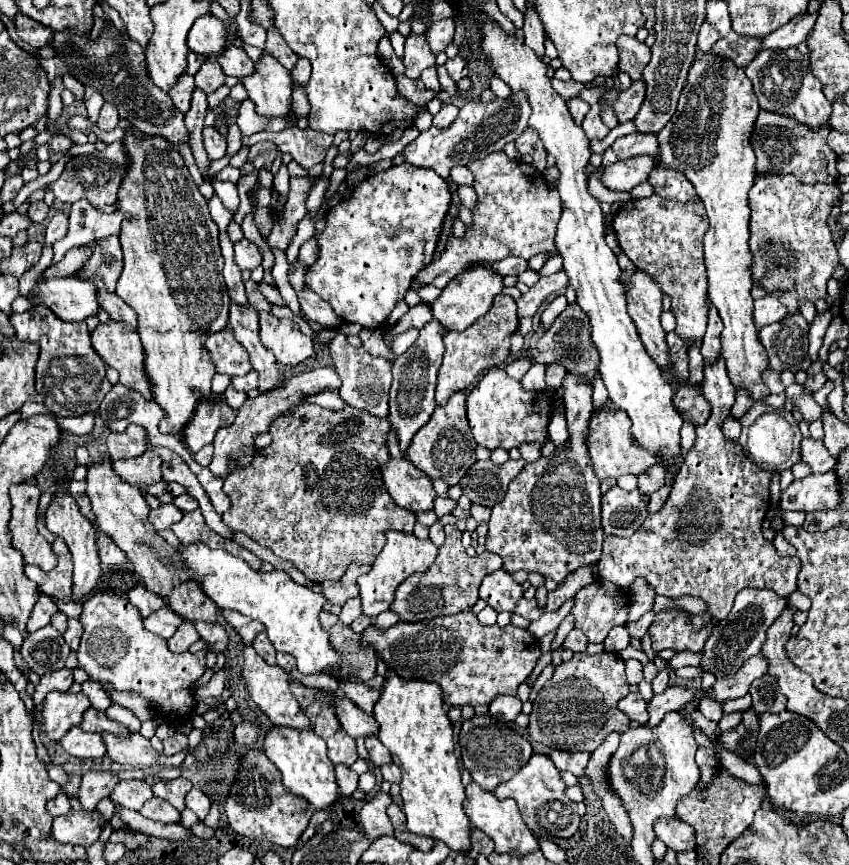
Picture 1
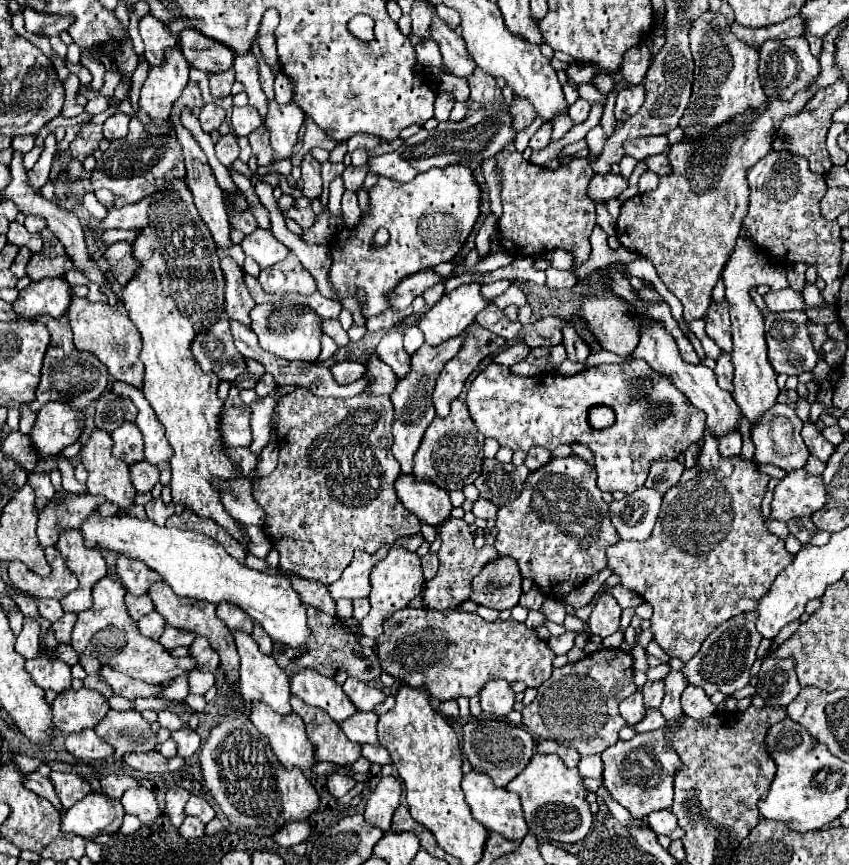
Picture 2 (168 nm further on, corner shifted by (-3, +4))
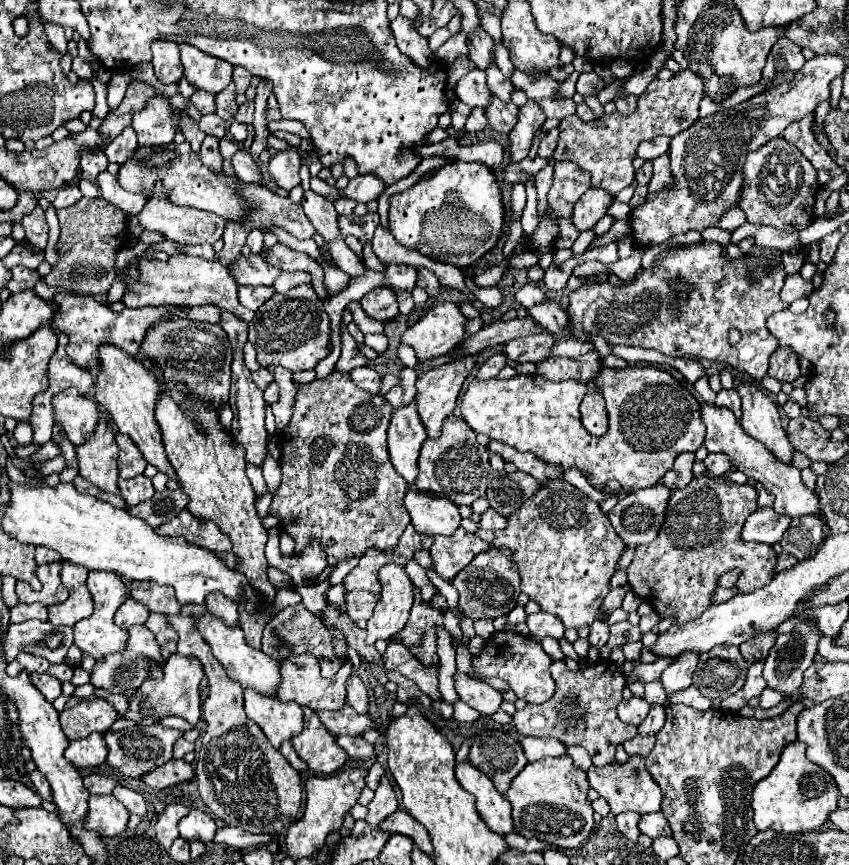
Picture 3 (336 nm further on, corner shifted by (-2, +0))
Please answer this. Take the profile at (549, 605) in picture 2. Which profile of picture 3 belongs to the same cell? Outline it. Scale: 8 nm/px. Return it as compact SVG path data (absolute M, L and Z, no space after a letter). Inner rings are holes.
M536 612L530 614L526 618L526 624L530 628L530 634L534 640L542 640L544 636L552 636L552 638L562 638L564 636L564 626L562 620L558 620L556 616L548 616L548 612Z

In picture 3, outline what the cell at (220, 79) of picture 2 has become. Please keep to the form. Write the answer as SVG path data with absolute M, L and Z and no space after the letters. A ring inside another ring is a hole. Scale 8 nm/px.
M230 82L220 94L216 94L216 114L230 122L232 114L236 112L238 104L236 104L236 90L234 90L234 82Z

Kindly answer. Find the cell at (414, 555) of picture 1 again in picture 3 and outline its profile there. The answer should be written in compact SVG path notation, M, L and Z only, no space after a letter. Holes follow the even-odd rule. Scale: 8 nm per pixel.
M382 566L378 580L382 584L382 592L366 626L366 644L374 644L376 640L390 640L396 632L400 632L406 626L410 608L414 604L414 584L402 566Z

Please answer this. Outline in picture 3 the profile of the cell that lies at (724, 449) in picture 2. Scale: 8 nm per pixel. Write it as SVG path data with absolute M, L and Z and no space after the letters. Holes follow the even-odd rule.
M710 452L706 456L704 464L706 464L706 470L710 474L716 474L716 476L722 476L722 474L726 474L730 470L730 460L722 452Z

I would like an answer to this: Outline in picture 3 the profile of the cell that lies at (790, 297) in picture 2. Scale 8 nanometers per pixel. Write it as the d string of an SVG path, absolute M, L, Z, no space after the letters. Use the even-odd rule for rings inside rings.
M792 274L792 276L786 276L784 288L782 288L782 292L780 292L780 298L782 298L782 302L792 304L794 300L798 300L798 298L808 298L810 294L812 294L812 282L802 280L800 274Z

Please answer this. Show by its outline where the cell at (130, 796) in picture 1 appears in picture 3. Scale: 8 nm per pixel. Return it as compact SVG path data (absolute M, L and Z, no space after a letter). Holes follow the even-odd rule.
M88 774L88 776L84 776L84 786L90 790L90 794L102 796L102 794L112 794L112 790L118 786L118 782L110 776Z

